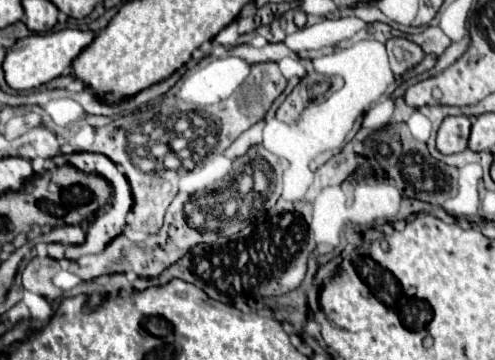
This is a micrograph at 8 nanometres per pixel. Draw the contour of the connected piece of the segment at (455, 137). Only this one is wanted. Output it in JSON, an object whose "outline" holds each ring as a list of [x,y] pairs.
{"outline":[[[447,116],[437,132],[437,150],[441,154],[457,154],[467,148],[471,120],[467,116]]]}

